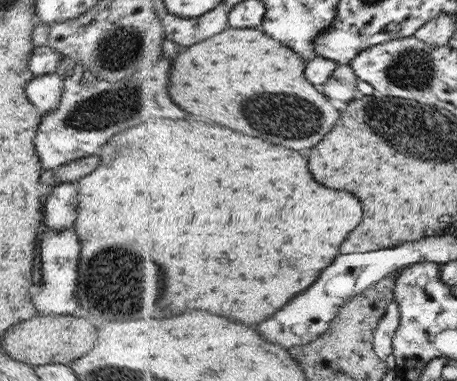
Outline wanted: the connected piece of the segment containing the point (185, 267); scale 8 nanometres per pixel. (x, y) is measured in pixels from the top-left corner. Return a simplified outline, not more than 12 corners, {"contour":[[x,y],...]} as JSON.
{"contour":[[205,121],[78,181],[80,305],[263,323],[365,219]]}

